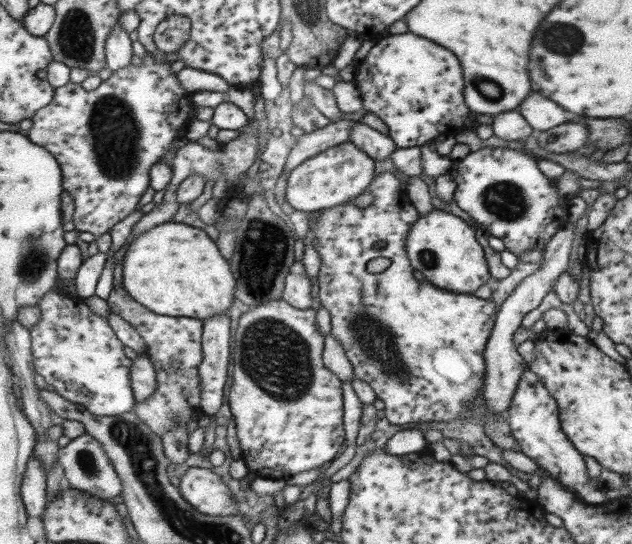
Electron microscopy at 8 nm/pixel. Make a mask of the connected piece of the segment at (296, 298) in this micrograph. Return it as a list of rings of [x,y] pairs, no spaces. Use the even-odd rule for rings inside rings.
[[[302,260],[295,261],[284,282],[282,299],[294,308],[306,310],[312,306],[312,284]]]

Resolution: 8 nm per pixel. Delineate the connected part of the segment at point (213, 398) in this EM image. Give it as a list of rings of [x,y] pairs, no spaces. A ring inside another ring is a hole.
[[[220,314],[203,321],[203,360],[199,367],[200,403],[203,414],[215,416],[224,402],[224,388],[228,382],[230,366],[230,316]]]

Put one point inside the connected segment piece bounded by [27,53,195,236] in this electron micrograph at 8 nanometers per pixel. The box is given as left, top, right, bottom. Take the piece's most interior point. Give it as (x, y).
(105, 141)

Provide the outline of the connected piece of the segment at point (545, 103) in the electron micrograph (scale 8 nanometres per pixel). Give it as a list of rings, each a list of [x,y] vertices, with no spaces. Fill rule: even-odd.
[[[540,94],[526,96],[522,102],[524,104],[520,104],[516,110],[520,111],[522,116],[526,118],[534,133],[538,133],[540,130],[548,130],[548,128],[558,126],[558,124],[578,122],[580,120],[580,116],[576,116],[576,114],[572,114],[568,110],[562,110],[558,104],[554,104],[548,98],[542,98]]]

